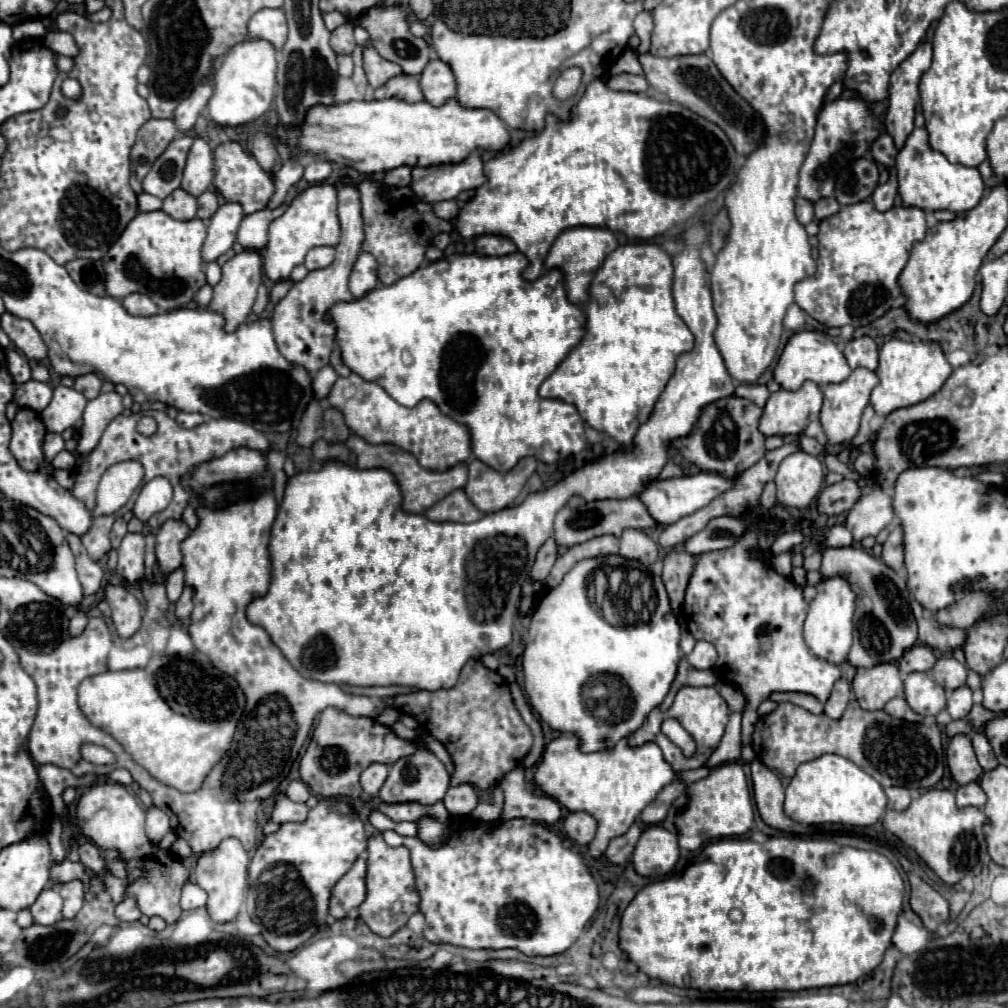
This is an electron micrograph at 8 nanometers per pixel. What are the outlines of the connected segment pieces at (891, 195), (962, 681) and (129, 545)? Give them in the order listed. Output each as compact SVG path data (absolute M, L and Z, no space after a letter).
M892 171L890 179L884 183L884 185L878 185L872 193L872 203L878 211L890 211L894 207L894 201L896 201L896 195L898 195L898 183L896 183L896 173Z
M944 657L944 659L936 661L936 665L932 669L932 677L946 691L954 691L954 689L966 685L966 667L960 661L956 661L954 657Z
M126 533L122 545L118 547L116 573L128 583L136 583L144 577L144 535Z

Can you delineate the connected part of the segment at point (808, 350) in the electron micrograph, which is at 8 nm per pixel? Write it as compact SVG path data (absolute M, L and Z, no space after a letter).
M798 331L786 343L786 347L778 359L778 365L774 369L774 379L782 389L798 391L804 381L814 381L816 385L842 383L848 379L850 373L852 373L852 369L836 343L828 341L818 331Z

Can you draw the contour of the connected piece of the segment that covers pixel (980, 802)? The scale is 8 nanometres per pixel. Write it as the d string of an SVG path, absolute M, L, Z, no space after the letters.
M968 783L958 787L956 791L956 805L958 807L978 807L982 809L986 805L986 793L978 783Z

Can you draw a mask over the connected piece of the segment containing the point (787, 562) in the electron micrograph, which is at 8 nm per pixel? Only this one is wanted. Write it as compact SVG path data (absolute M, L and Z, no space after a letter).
M790 551L773 556L771 559L773 569L777 573L788 577L792 570L792 556Z

